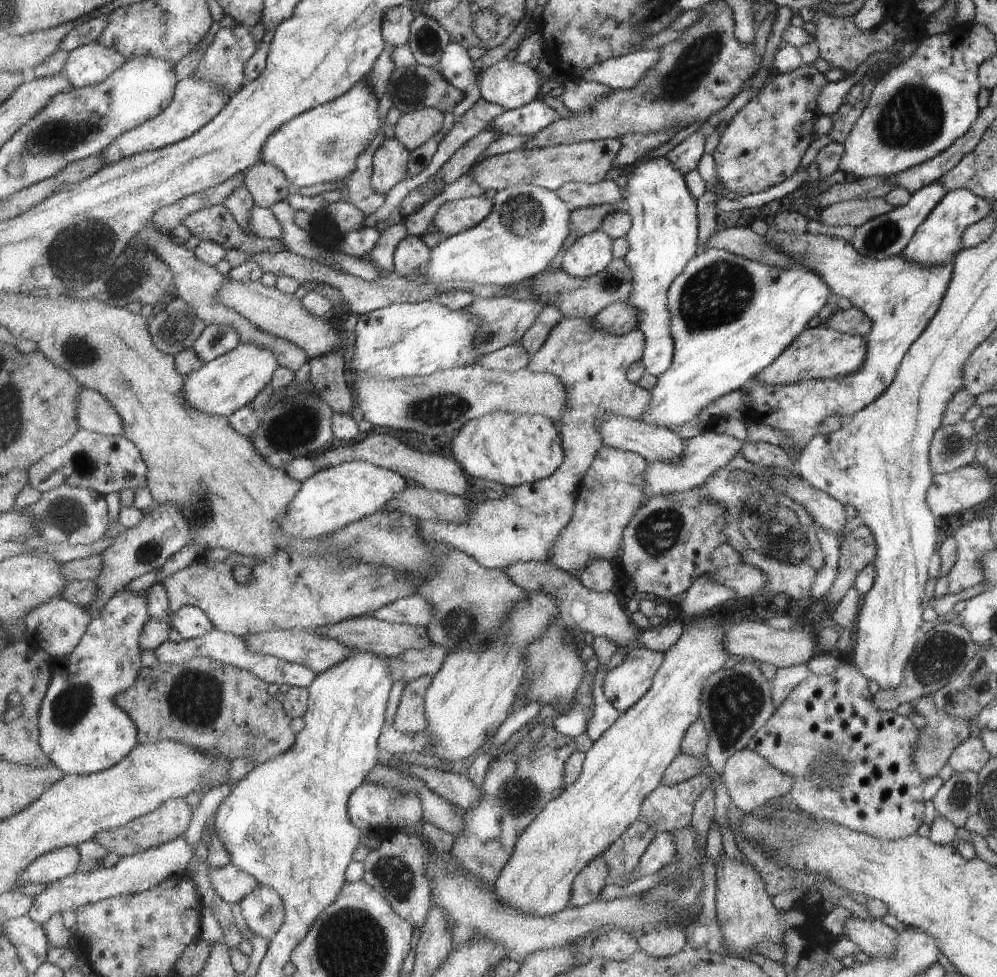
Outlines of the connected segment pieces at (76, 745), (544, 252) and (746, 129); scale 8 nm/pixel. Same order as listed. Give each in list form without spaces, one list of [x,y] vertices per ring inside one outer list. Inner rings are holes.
[[[128,586],[124,588],[122,592],[119,592],[109,603],[105,606],[105,609],[94,618],[91,622],[88,634],[84,636],[80,646],[74,651],[74,654],[69,657],[55,657],[53,661],[53,673],[54,678],[50,685],[48,694],[44,699],[41,708],[41,743],[46,754],[53,760],[56,766],[59,766],[67,775],[91,775],[104,772],[111,769],[113,766],[119,765],[124,758],[130,756],[131,752],[136,748],[139,742],[139,726],[136,724],[135,719],[131,714],[128,714],[127,710],[124,710],[117,702],[117,696],[130,690],[138,682],[141,670],[144,668],[143,663],[143,646],[140,644],[141,638],[145,626],[147,625],[148,618],[151,616],[151,610],[149,609],[149,592],[146,595],[132,594]]]
[[[522,184],[522,185],[514,185],[513,187],[508,187],[502,189],[496,194],[494,198],[495,209],[492,211],[490,217],[487,218],[486,221],[479,224],[477,227],[471,228],[470,230],[464,231],[463,233],[451,236],[443,240],[432,253],[432,262],[425,271],[425,275],[427,276],[427,280],[424,282],[435,282],[438,284],[442,284],[442,282],[452,282],[457,281],[460,282],[461,285],[496,285],[499,287],[506,287],[512,285],[518,285],[519,283],[524,283],[525,281],[531,280],[534,277],[537,277],[540,273],[547,271],[550,266],[552,266],[552,262],[556,260],[556,256],[562,252],[562,248],[566,246],[566,240],[570,238],[570,234],[573,234],[573,214],[574,210],[572,210],[569,204],[558,194],[558,191],[553,191],[544,187],[539,187],[538,185],[533,184]]]
[[[803,64],[791,73],[776,74],[769,84],[761,88],[758,96],[733,116],[711,154],[715,160],[716,180],[721,183],[725,192],[730,191],[745,197],[761,193],[795,176],[806,149],[816,140],[811,138],[815,120],[820,115],[815,100],[826,85],[828,81],[824,78],[824,74],[812,65]]]

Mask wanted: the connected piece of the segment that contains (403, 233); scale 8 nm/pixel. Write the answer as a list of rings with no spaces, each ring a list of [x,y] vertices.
[[[405,218],[399,225],[390,227],[384,232],[382,240],[378,246],[364,256],[372,261],[380,270],[381,273],[393,275],[397,273],[397,264],[395,261],[398,245],[404,237],[407,237],[410,232],[406,230]]]

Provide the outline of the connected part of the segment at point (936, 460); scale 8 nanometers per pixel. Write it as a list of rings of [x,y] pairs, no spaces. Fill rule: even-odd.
[[[972,421],[953,425],[940,425],[929,448],[933,474],[949,473],[975,462],[975,446],[971,438],[975,433]]]

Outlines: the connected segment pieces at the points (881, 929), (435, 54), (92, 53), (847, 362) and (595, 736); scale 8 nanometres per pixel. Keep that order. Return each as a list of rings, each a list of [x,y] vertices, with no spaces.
[[[851,916],[844,924],[845,938],[850,939],[870,957],[892,957],[898,942],[897,932],[881,919],[861,920]]]
[[[422,14],[411,26],[410,46],[414,50],[419,64],[438,68],[444,58],[444,51],[453,42],[450,32],[435,18]]]
[[[100,42],[88,43],[70,52],[66,73],[74,87],[105,83],[129,60],[116,49]]]
[[[821,323],[813,328],[805,328],[774,362],[759,372],[755,380],[776,386],[852,374],[852,371],[858,370],[863,363],[866,347],[867,342],[862,337],[838,332]]]
[[[607,667],[598,668],[596,680],[594,680],[594,698],[596,698],[596,710],[594,720],[588,726],[588,737],[596,742],[620,717],[621,713],[609,702],[605,696],[604,683],[608,673]]]

